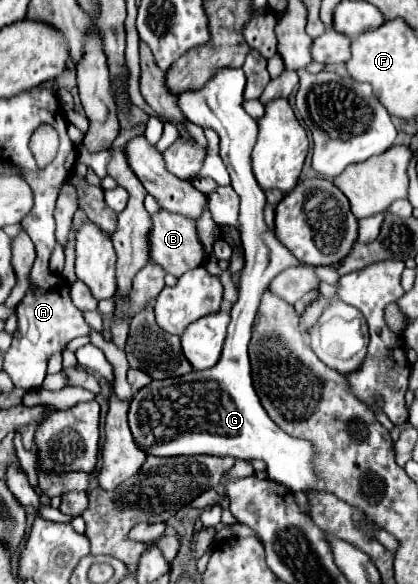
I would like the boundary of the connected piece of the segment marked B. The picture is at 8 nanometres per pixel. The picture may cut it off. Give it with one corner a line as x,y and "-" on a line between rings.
161,208
157,214
151,214
151,222
153,224
151,224
151,230
147,236
147,240
149,240
149,262
159,264
165,272
173,274
175,278
179,278
187,270
193,270
193,268
203,264
205,248
201,244
199,234
197,234
195,220
189,220
187,216
167,212

